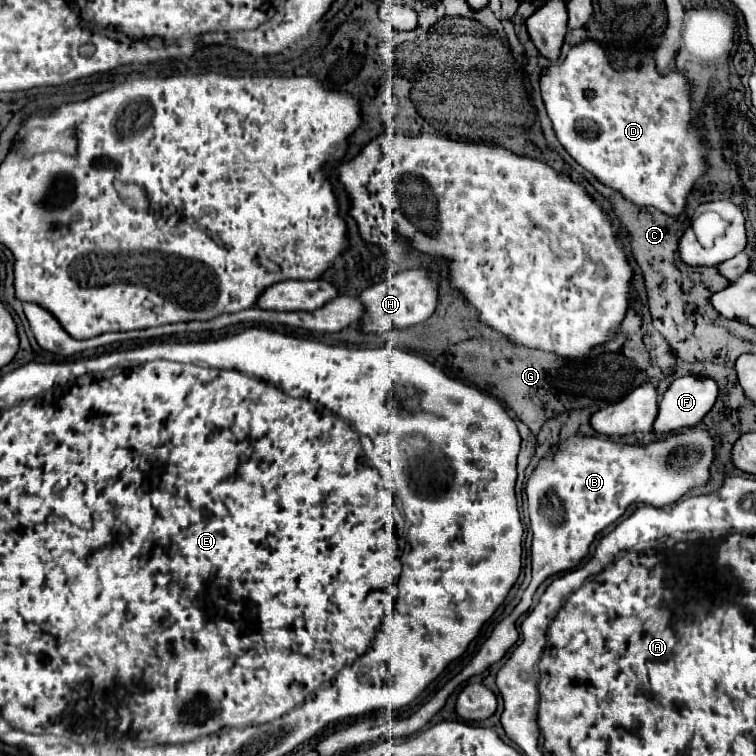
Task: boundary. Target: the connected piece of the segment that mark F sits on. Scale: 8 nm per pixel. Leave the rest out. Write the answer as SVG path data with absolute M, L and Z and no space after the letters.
M679 377L659 401L659 415L653 433L669 435L679 429L695 427L711 411L717 399L717 383L705 377Z

